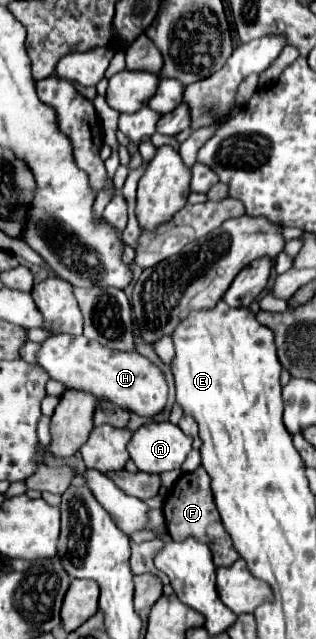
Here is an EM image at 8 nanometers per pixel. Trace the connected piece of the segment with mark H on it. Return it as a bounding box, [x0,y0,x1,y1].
[37,336,167,416]

